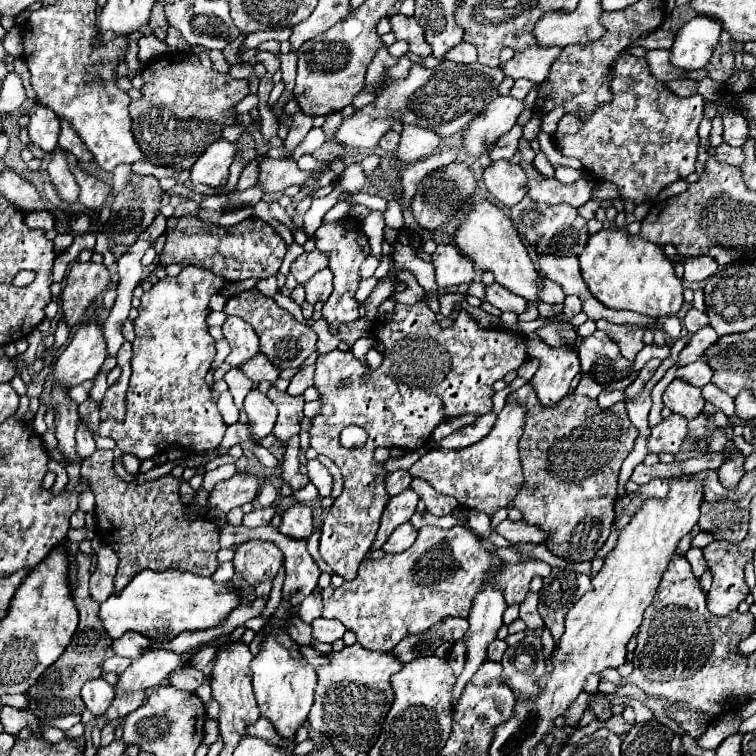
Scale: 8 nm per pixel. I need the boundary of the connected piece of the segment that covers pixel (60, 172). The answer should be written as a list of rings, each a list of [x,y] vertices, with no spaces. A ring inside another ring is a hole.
[[[57,147],[57,149],[53,151],[53,157],[51,157],[51,161],[49,161],[47,171],[49,171],[51,183],[53,183],[53,187],[57,189],[59,197],[61,197],[65,203],[69,203],[69,205],[77,203],[79,187],[77,187],[77,183],[75,183],[73,173],[71,173],[69,167],[67,167],[67,159],[65,159],[65,151],[63,151],[63,149]]]

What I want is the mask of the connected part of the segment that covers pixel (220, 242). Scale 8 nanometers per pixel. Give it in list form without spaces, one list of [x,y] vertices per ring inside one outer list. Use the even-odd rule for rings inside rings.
[[[171,217],[167,219],[167,243],[159,255],[159,263],[179,263],[183,267],[197,265],[221,275],[221,279],[239,283],[245,279],[267,279],[277,275],[283,255],[287,251],[281,235],[265,221],[251,217],[233,227],[217,227],[199,221],[197,217]]]

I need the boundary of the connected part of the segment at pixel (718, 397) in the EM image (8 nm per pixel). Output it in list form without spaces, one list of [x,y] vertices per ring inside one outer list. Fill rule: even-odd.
[[[712,383],[707,384],[702,388],[702,395],[706,401],[714,404],[718,409],[722,410],[728,419],[733,423],[733,426],[741,425],[741,419],[735,416],[734,399],[727,393],[718,389]]]

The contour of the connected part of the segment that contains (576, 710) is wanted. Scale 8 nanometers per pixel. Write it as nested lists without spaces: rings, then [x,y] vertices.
[[[584,691],[579,694],[577,699],[570,705],[564,713],[565,724],[577,728],[585,710],[588,707],[590,695]]]

